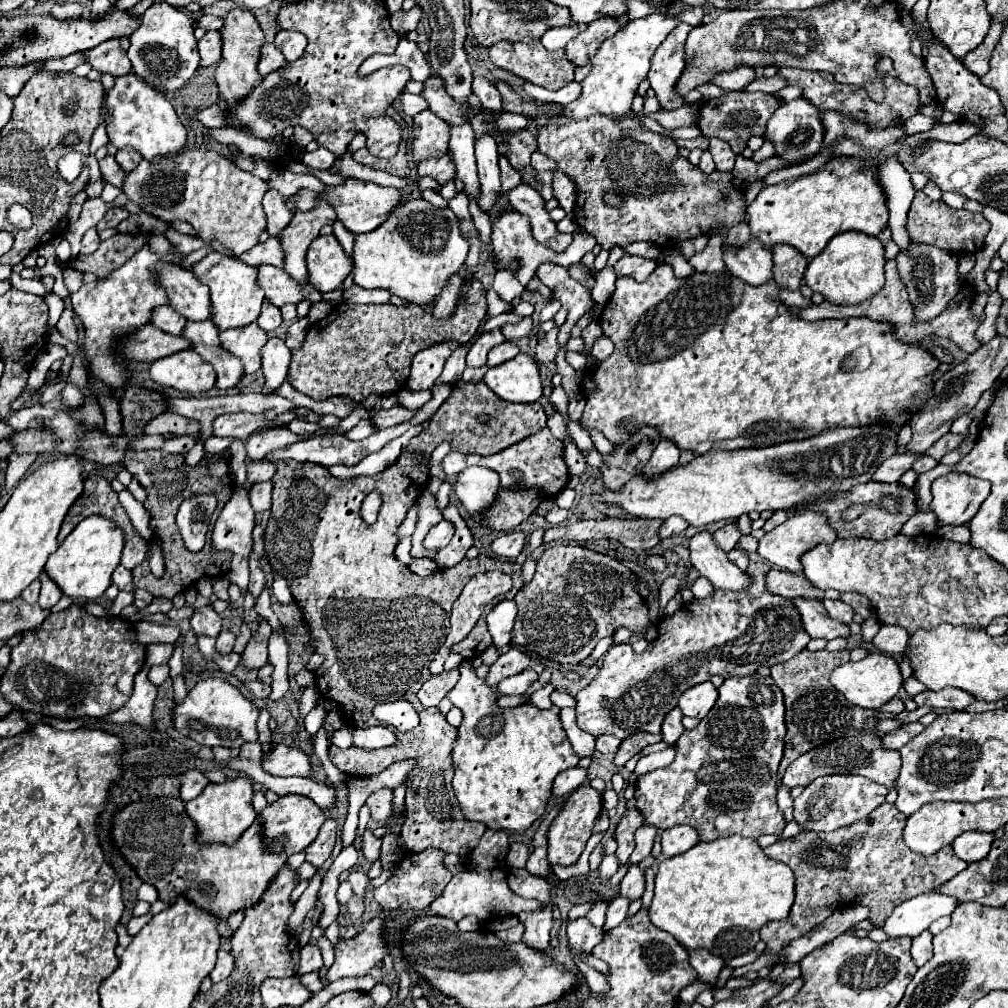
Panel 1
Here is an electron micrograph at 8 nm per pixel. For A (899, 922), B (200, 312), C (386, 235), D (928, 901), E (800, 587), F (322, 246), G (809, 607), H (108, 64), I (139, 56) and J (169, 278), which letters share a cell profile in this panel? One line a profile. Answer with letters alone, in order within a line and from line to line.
A D
B J
C
E
F
G
H
I

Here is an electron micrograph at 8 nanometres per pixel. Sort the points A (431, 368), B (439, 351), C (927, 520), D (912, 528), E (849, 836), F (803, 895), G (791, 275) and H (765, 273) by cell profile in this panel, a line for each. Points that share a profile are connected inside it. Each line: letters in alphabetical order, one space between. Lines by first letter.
A B
C D
E F
G
H

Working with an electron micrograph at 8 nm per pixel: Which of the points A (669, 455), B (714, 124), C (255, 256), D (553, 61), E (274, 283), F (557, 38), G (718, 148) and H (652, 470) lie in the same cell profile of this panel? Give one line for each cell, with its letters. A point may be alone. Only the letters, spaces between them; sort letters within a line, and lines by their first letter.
A H
B
C
D
E
F
G

